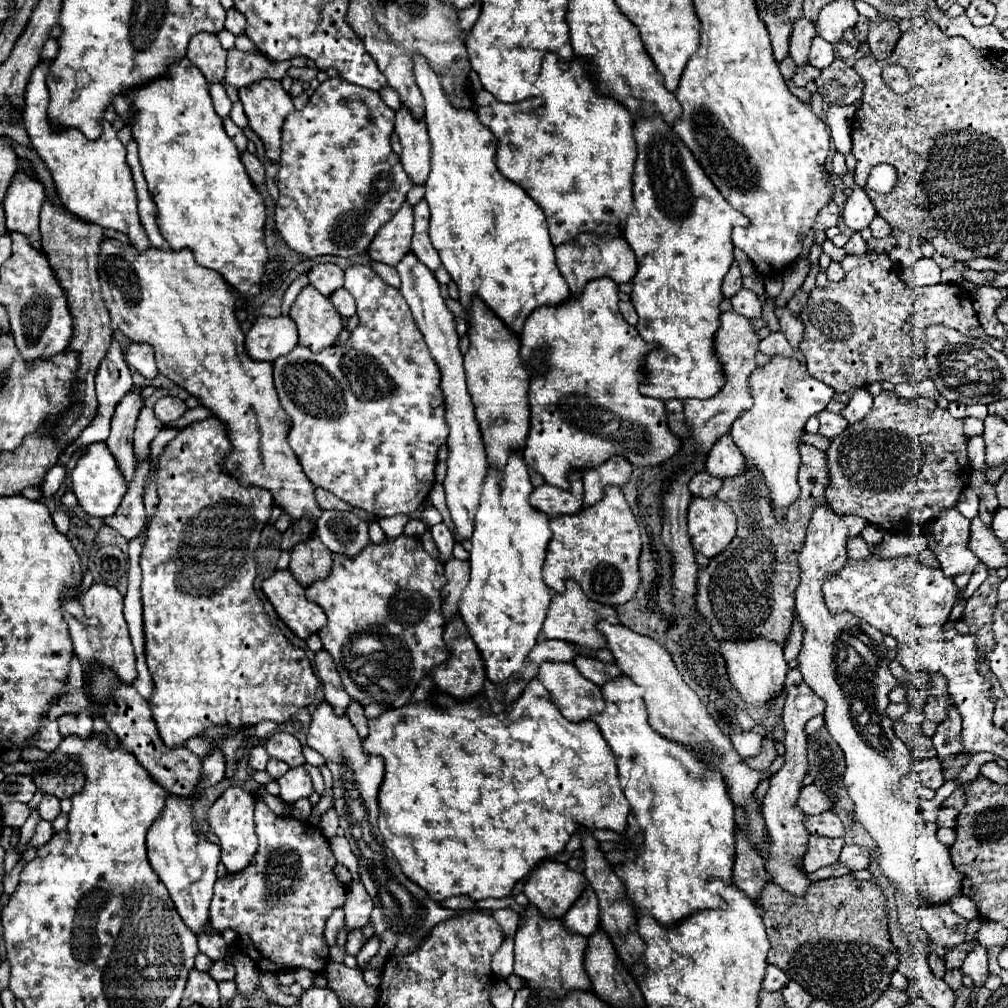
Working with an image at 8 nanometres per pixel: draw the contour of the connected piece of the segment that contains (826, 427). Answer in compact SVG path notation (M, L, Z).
M822 412L820 414L820 434L830 438L830 440L840 436L846 430L846 426L848 426L848 422L840 414L832 414L832 412Z

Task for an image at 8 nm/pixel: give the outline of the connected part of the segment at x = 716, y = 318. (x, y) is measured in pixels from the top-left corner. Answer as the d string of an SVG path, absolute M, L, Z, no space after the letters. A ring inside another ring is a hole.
M640 114L638 120L634 122L634 138L638 144L638 158L636 158L636 170L634 170L634 206L636 212L630 214L626 218L626 230L624 230L624 238L630 244L630 248L636 254L638 260L638 272L632 278L632 294L630 300L638 312L638 324L636 330L640 332L640 336L646 342L656 342L658 346L654 350L650 350L644 358L644 378L640 384L640 392L652 398L660 398L660 400L670 400L670 398L678 398L678 400L686 400L686 398L710 398L714 396L720 388L722 388L722 368L718 364L718 358L714 356L714 334L720 326L720 302L722 302L722 280L726 276L726 272L730 270L732 262L734 262L734 244L732 244L732 228L734 226L746 226L750 224L750 220L746 220L746 216L742 216L738 210L734 210L726 198L720 196L718 188L714 188L714 184L710 182L710 178L706 176L706 172L702 172L702 166L698 164L698 160L694 160L694 154L686 148L686 144L682 144L682 140L678 140L678 136L674 134L674 126L666 124L664 118L660 114Z

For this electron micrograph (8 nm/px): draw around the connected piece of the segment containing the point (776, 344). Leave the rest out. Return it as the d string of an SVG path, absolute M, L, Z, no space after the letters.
M774 332L774 334L766 336L766 338L760 342L760 352L768 354L768 356L778 356L778 354L780 354L780 356L790 356L790 358L796 358L796 360L804 362L802 352L796 350L796 348L792 348L792 346L788 344L788 340L784 338L782 332Z

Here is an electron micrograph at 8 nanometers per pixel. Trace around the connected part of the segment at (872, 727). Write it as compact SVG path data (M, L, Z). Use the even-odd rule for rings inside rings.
M816 508L808 526L806 542L800 552L800 586L796 588L796 616L804 626L804 640L802 650L798 654L800 672L804 676L804 682L826 702L824 720L826 730L836 740L836 744L844 750L846 758L846 772L844 772L844 786L854 800L856 808L854 814L858 822L864 826L864 830L874 840L874 856L880 866L880 872L892 882L896 892L908 900L908 904L916 906L920 904L948 904L954 896L962 894L962 874L952 866L948 848L936 840L936 810L942 804L942 800L912 800L908 802L902 796L900 790L900 778L910 772L912 758L908 754L908 748L898 736L894 736L892 720L886 716L886 706L890 704L888 692L898 684L898 680L892 676L888 668L888 652L884 646L884 634L866 624L866 620L858 620L858 616L850 616L850 612L832 614L826 608L824 596L822 596L822 584L826 582L826 576L832 576L834 572L840 572L846 566L846 540L850 536L860 534L868 526L866 520L860 516L832 516L830 508Z

